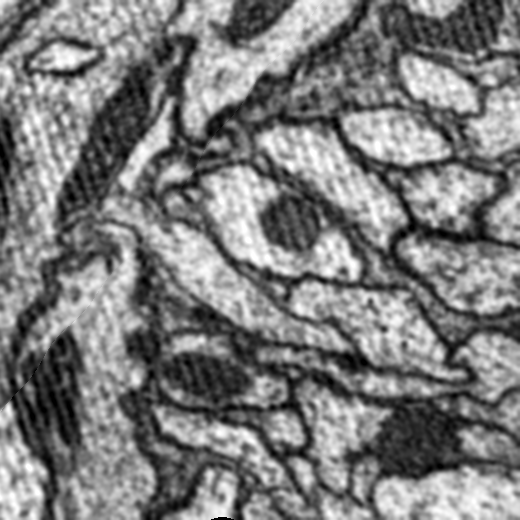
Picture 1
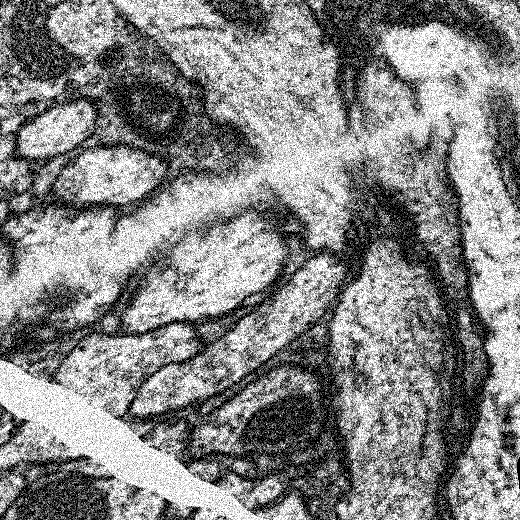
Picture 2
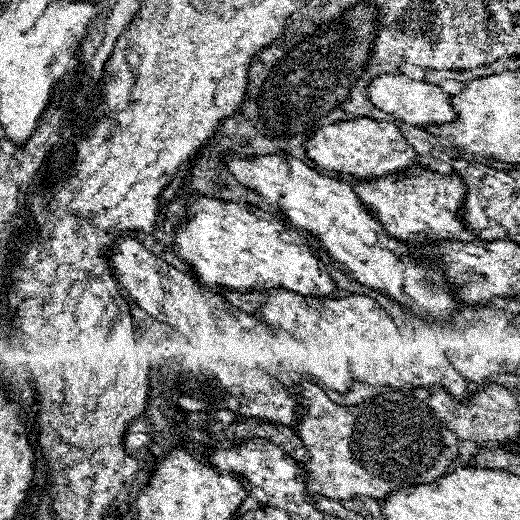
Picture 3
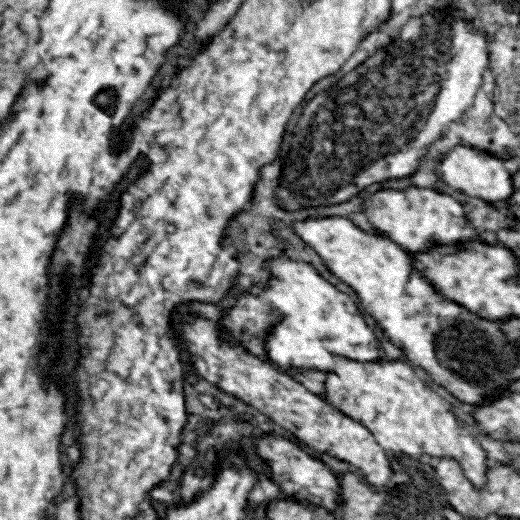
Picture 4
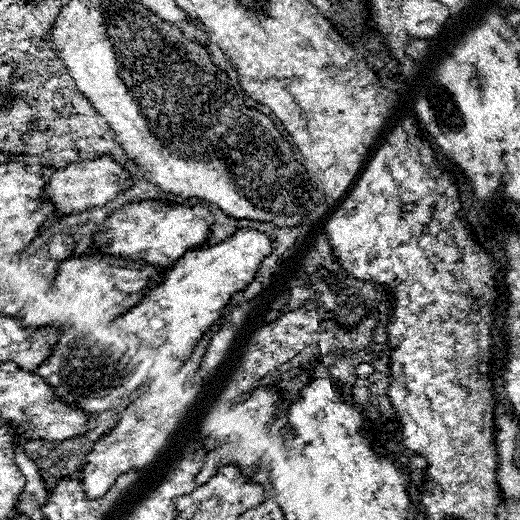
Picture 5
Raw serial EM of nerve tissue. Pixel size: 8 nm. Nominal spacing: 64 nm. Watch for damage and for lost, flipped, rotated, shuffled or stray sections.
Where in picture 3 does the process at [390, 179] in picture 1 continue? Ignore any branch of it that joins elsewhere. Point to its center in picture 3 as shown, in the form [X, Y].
[427, 207]

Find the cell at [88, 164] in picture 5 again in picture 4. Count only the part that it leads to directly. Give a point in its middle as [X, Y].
[484, 177]

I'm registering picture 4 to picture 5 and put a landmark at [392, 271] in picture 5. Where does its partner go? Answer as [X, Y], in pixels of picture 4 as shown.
[185, 293]

